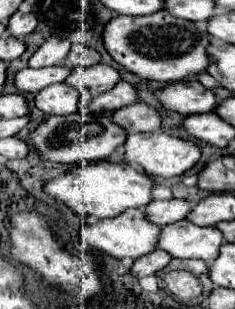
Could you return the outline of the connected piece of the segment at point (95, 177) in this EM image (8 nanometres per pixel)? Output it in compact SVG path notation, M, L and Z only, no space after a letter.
M89 163L89 165L77 165L67 171L65 177L45 183L43 191L45 195L53 197L55 201L67 205L77 215L83 217L117 217L119 213L131 209L131 207L145 207L151 201L151 185L153 179L149 175L141 175L137 169L125 165L125 163Z

